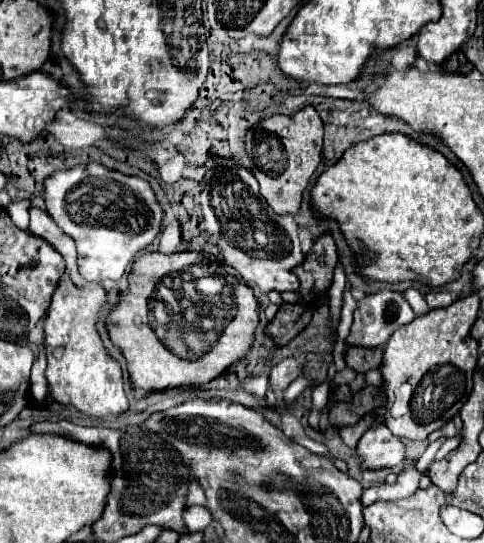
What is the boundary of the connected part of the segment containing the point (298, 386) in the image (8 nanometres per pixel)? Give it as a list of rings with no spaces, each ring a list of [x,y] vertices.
[[[301,374],[301,376],[299,376],[295,382],[291,382],[291,386],[289,386],[289,388],[283,392],[283,398],[285,398],[287,402],[295,400],[295,398],[297,398],[297,396],[299,396],[299,394],[301,394],[301,392],[307,388],[307,386],[309,386],[309,380],[307,380],[307,378]]]

